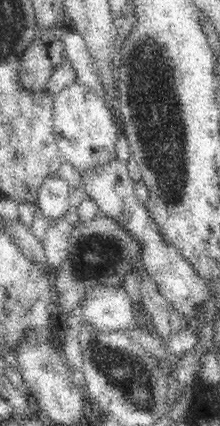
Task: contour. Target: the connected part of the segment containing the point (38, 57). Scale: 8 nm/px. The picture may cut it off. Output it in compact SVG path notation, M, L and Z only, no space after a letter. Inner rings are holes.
M36 38L23 53L19 78L21 78L21 83L24 83L25 89L31 92L46 90L52 75L53 65L51 65L49 51L47 51L49 44L41 43Z

